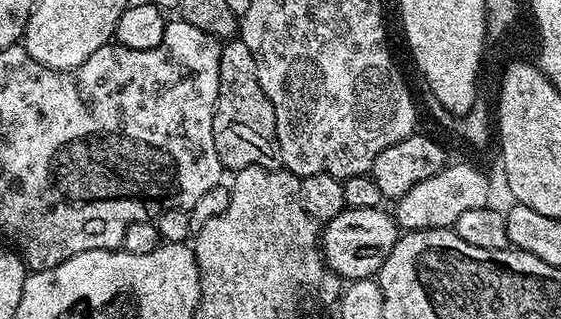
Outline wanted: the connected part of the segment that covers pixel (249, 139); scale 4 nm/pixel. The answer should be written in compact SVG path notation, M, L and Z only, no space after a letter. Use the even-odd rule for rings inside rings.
M240 38L222 44L220 90L212 118L212 138L223 169L279 167L276 114L272 110L272 102L268 102L268 94L264 94L260 86L260 78L256 74L256 58L252 58L252 50L248 50Z

